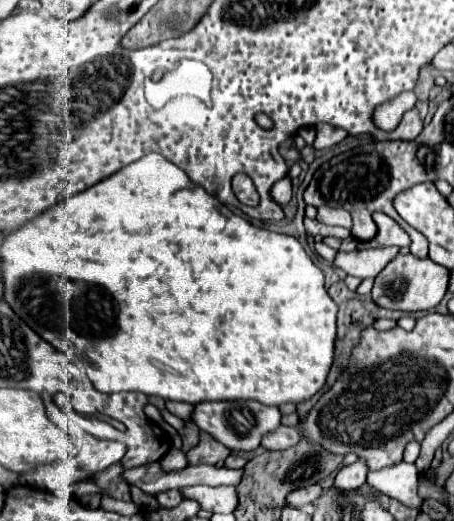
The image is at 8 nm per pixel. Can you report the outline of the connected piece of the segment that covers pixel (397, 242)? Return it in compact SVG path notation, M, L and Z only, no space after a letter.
M375 212L373 220L377 224L377 234L367 242L359 242L359 248L385 248L385 246L405 248L411 242L409 236L387 214Z

